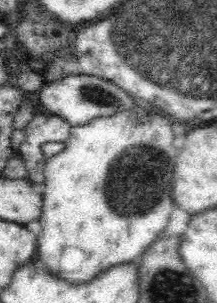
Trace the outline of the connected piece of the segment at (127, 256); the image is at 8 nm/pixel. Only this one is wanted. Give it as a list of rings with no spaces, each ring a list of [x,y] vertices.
[[[138,101],[134,107],[128,111],[118,111],[111,116],[98,116],[86,122],[84,125],[77,125],[70,130],[69,138],[65,141],[65,148],[45,161],[45,180],[42,213],[39,217],[41,229],[37,235],[37,255],[36,259],[42,262],[54,276],[64,279],[67,282],[79,284],[89,282],[93,277],[105,272],[110,266],[137,261],[146,251],[146,248],[166,229],[170,213],[174,207],[174,200],[170,197],[172,193],[172,171],[176,165],[176,147],[172,145],[174,133],[172,121],[169,117],[162,115],[158,108],[152,104]]]

